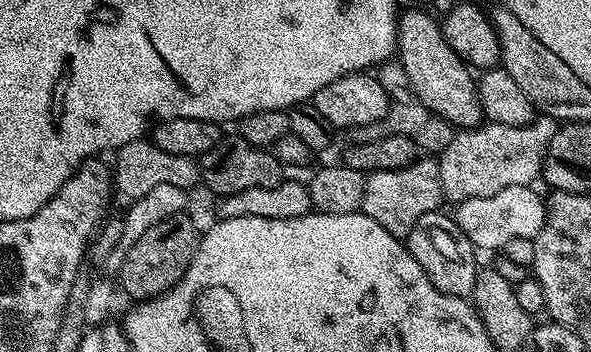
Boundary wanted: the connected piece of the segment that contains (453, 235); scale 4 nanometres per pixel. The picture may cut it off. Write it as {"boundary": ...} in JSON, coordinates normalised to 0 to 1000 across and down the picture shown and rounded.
{"boundary":[[[743,599],[714,614],[704,645],[697,645],[684,693],[704,736],[704,747],[711,747],[717,781],[724,781],[724,793],[745,830],[787,847],[794,847],[804,830],[812,795],[807,730],[810,722],[802,693],[794,685],[792,668],[778,651],[760,602],[755,608],[753,599]]]}

